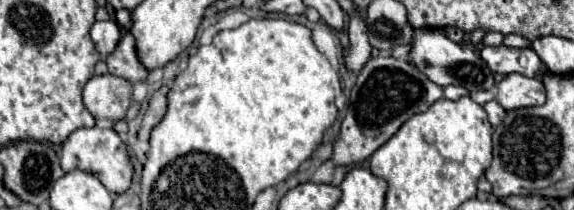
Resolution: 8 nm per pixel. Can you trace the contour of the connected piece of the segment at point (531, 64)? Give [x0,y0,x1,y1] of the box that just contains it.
[481,46,547,76]

